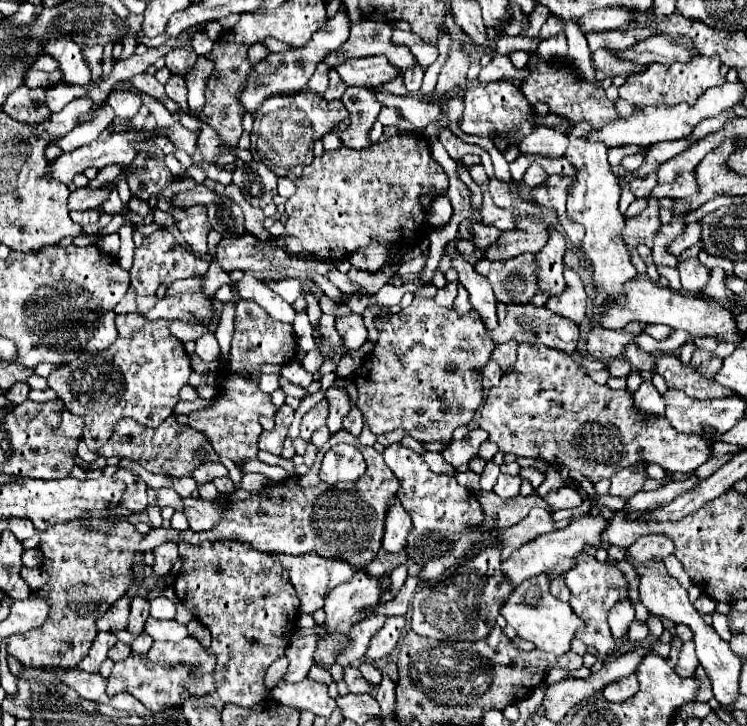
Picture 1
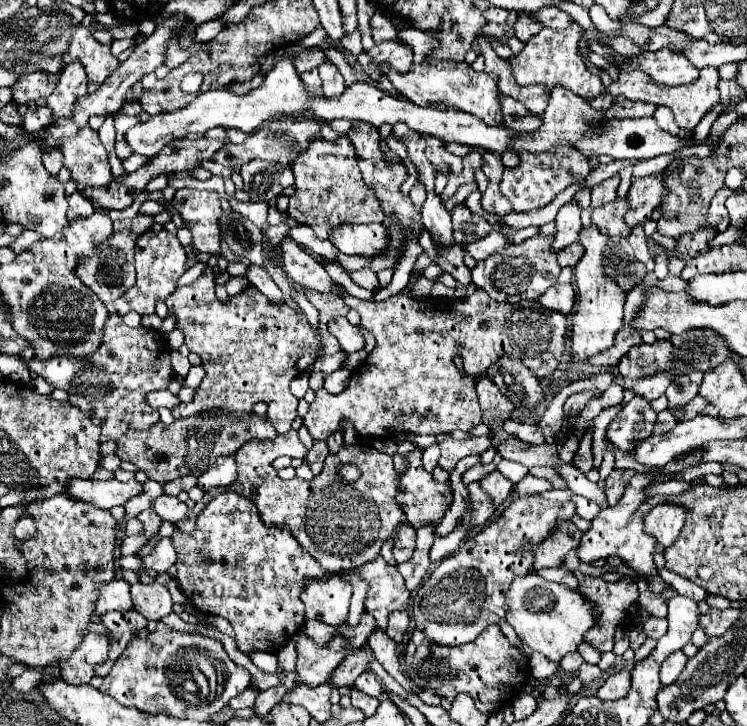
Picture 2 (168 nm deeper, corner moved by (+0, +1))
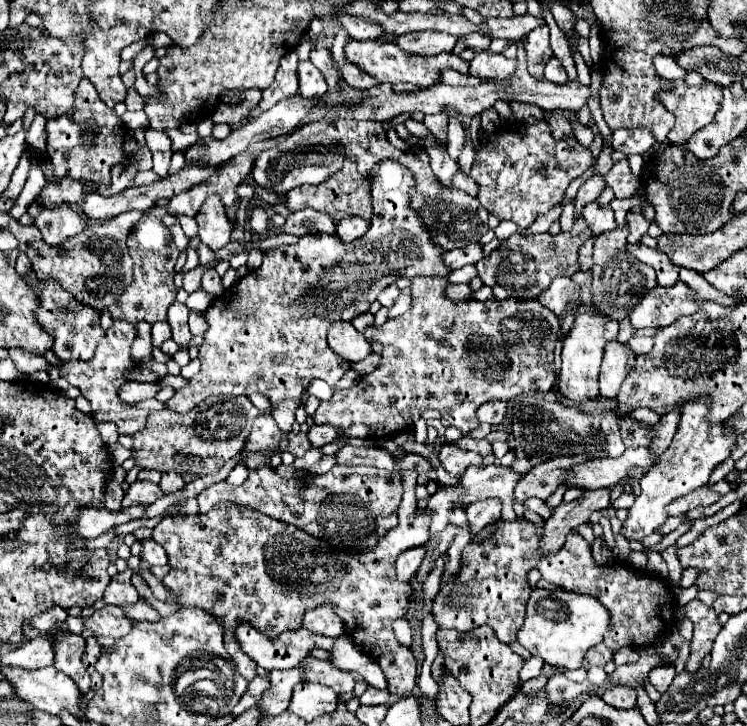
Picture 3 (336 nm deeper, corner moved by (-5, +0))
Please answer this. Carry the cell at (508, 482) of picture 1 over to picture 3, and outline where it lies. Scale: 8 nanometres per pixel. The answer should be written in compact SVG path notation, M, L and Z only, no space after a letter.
M483 499L475 501L465 509L467 519L471 523L471 531L479 533L487 525L495 525L501 517L501 501L499 499Z

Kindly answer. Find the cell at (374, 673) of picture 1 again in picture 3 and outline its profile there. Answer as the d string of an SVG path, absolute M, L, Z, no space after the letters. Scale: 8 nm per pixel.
M367 685L365 693L359 697L361 705L385 705L389 703L389 691L381 691L381 689L375 689L371 685Z

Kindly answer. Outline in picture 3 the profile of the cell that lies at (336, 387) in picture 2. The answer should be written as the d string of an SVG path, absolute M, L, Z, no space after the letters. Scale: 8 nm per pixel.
M379 161L371 169L371 197L373 197L373 219L369 233L361 241L341 245L335 235L305 235L295 245L281 245L265 251L263 265L245 275L235 287L223 297L211 301L211 307L203 311L209 323L205 343L199 345L198 359L201 371L189 381L185 389L179 389L173 399L167 401L169 411L189 413L209 395L251 395L261 393L271 401L271 417L279 431L289 433L295 423L295 411L301 405L301 395L307 391L313 379L323 379L331 387L349 371L349 363L331 351L327 343L327 329L335 319L351 321L365 313L371 301L377 299L379 291L395 283L397 277L425 275L425 277L447 277L451 267L445 265L445 249L435 245L425 221L417 209L411 207L409 191L415 187L413 173L399 161Z

